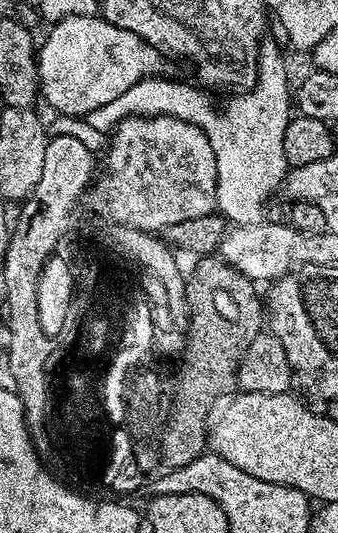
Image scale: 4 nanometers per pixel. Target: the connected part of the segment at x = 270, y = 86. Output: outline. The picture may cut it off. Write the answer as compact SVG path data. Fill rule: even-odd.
M271 38L260 44L259 58L256 61L255 86L237 93L237 98L230 99L222 110L216 109L209 91L199 85L176 80L166 80L164 76L144 78L138 84L128 88L117 99L96 108L85 115L85 122L96 132L111 133L121 121L131 116L172 116L198 125L205 132L213 146L217 158L217 198L216 210L229 223L238 226L249 226L265 217L264 205L272 198L275 190L281 189L282 183L290 169L286 160L286 152L282 148L282 140L286 136L286 128L292 119L292 86L288 84L288 66L286 58L277 42Z

